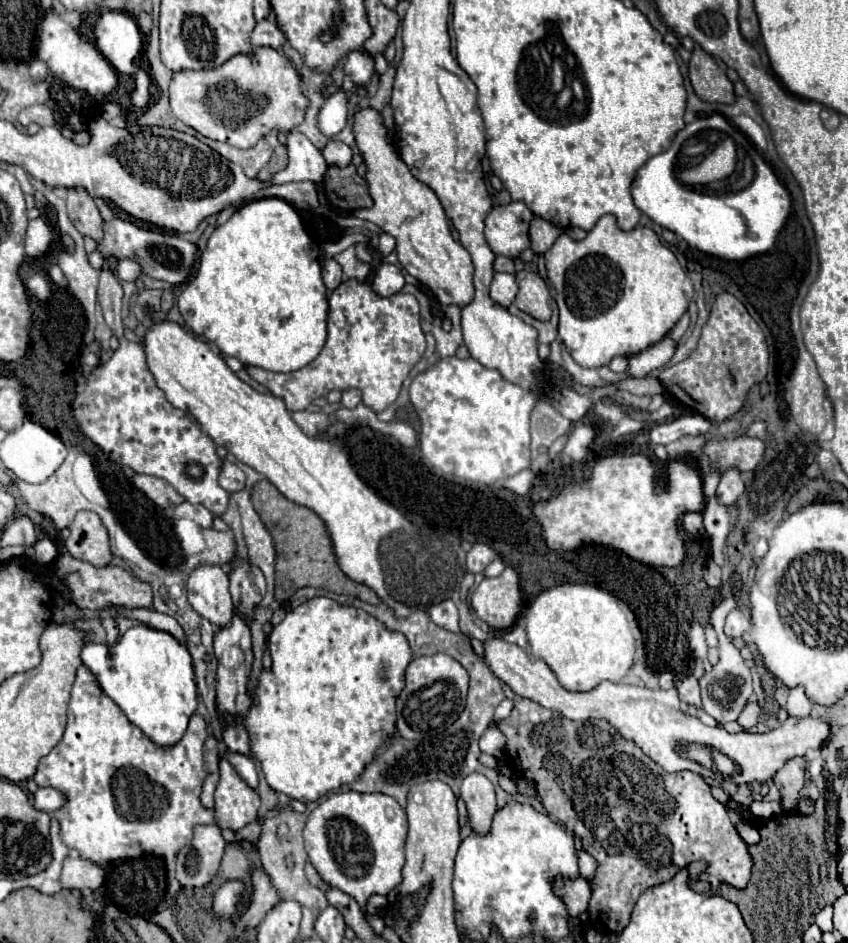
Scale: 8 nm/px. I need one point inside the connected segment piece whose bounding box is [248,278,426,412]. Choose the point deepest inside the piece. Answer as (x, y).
(373, 342)

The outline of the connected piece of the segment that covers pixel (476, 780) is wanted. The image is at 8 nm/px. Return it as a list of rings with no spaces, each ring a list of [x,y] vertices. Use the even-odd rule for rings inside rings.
[[[468,774],[460,786],[460,794],[468,806],[472,830],[486,834],[496,812],[496,794],[492,782],[484,774]]]

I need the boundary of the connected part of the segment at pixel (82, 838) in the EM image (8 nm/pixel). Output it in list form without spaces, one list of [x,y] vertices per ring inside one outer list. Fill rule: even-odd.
[[[82,664],[72,686],[66,732],[52,752],[40,760],[34,774],[38,786],[56,788],[66,796],[66,804],[54,812],[54,818],[60,824],[62,842],[96,864],[138,858],[142,854],[158,854],[168,860],[174,858],[192,840],[192,828],[196,824],[214,822],[214,810],[206,810],[200,804],[200,790],[206,780],[206,772],[202,772],[202,746],[206,736],[208,732],[202,716],[194,714],[184,738],[176,746],[162,750],[126,718],[104,690],[100,690],[96,674]]]

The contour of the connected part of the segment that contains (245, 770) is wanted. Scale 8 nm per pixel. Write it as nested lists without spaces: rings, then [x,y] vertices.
[[[230,752],[226,758],[228,758],[228,762],[236,768],[236,772],[242,776],[242,780],[244,780],[248,786],[252,786],[252,788],[258,786],[256,766],[254,766],[254,762],[252,762],[250,758],[246,758],[246,756],[242,756],[242,754],[234,754],[234,752]]]

